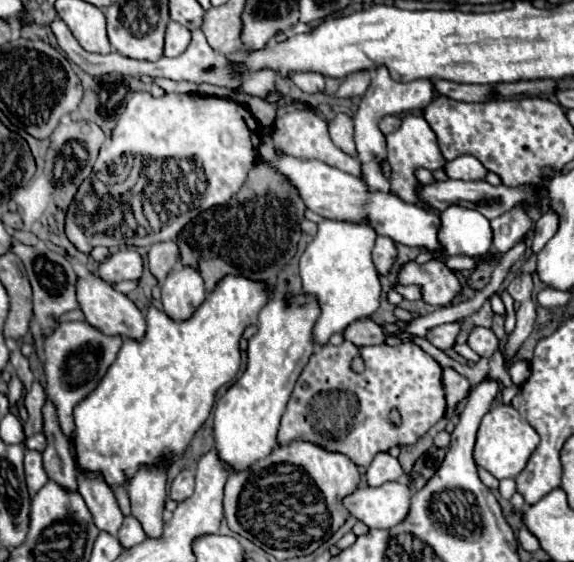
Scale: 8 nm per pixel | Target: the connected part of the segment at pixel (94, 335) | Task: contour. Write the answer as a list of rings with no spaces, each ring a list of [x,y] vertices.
[[[81,321],[61,323],[51,337],[45,339],[45,373],[47,373],[47,395],[55,401],[63,433],[71,435],[73,425],[73,407],[85,399],[103,379],[109,365],[115,361],[123,339],[107,337],[99,329]]]

